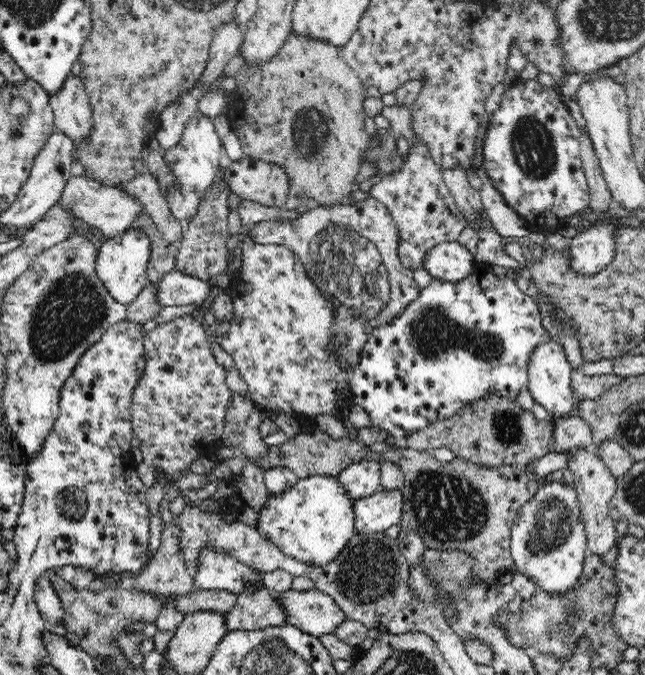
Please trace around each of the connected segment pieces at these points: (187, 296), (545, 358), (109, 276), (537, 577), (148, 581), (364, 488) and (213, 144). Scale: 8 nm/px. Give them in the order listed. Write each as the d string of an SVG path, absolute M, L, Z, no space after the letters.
M174 269L157 282L156 301L164 306L186 306L201 304L210 294L210 286L206 282L185 276Z
M545 339L532 352L528 362L528 390L535 403L541 404L555 419L575 413L578 400L571 389L572 364L568 361L562 345Z
M128 229L124 234L109 239L100 246L95 271L105 290L120 304L128 306L138 298L138 294L149 286L146 270L150 262L150 240L144 232Z
M543 480L534 496L518 511L510 542L516 572L524 574L551 595L563 595L580 578L588 556L585 526L575 488L566 482Z
M168 540L168 544L159 546L152 561L139 575L133 575L132 588L162 597L185 595L195 590L192 572L186 570L178 540Z
M367 460L351 464L341 470L336 479L353 501L365 498L381 490L381 465L378 461Z
M198 112L188 121L180 142L168 151L163 151L164 163L168 165L174 177L171 187L166 188L165 199L173 217L177 218L184 227L192 220L192 217L198 216L207 190L222 181L222 169L218 166L221 148L222 143L219 134L215 131L213 121Z

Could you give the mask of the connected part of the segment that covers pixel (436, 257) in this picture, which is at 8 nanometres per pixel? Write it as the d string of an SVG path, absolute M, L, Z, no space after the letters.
M444 242L428 250L422 268L432 280L462 282L471 274L475 261L474 254L462 244Z

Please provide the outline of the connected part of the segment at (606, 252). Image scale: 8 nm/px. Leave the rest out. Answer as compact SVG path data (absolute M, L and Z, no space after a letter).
M598 222L569 241L568 267L579 276L600 274L615 258L617 226Z

